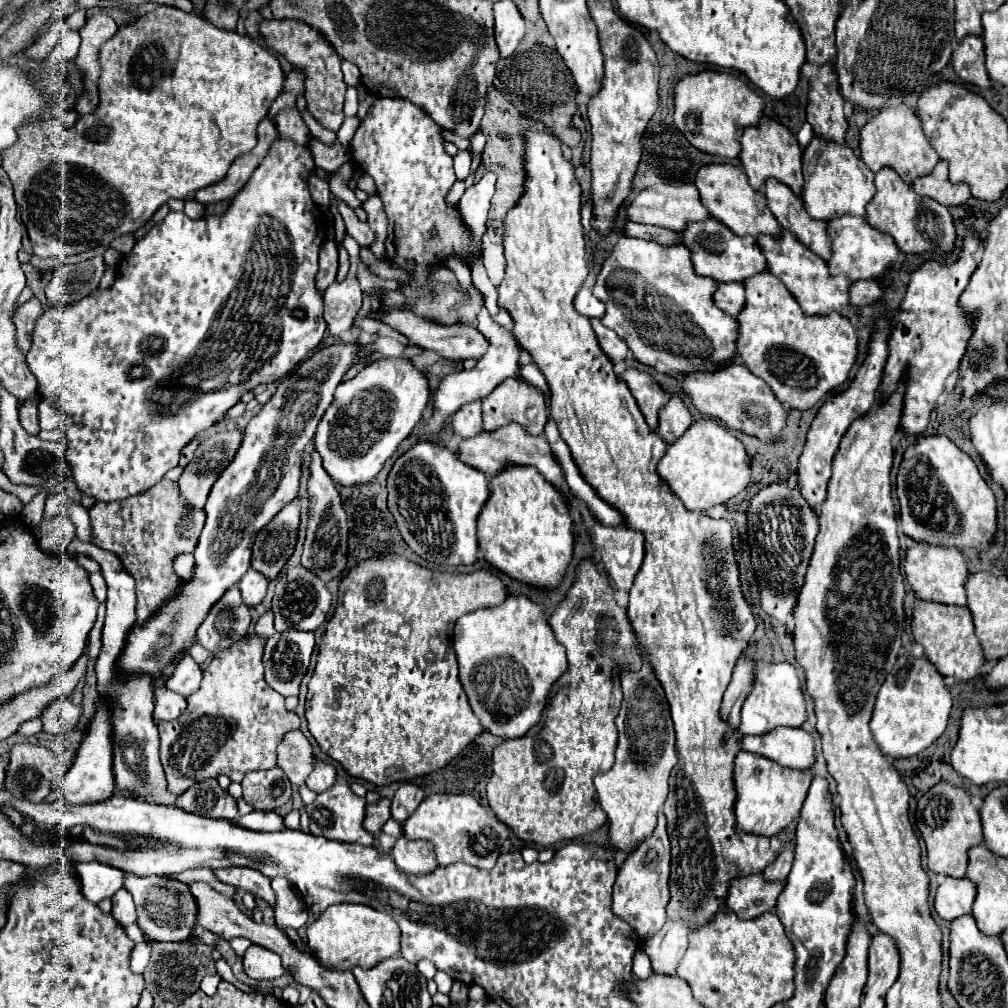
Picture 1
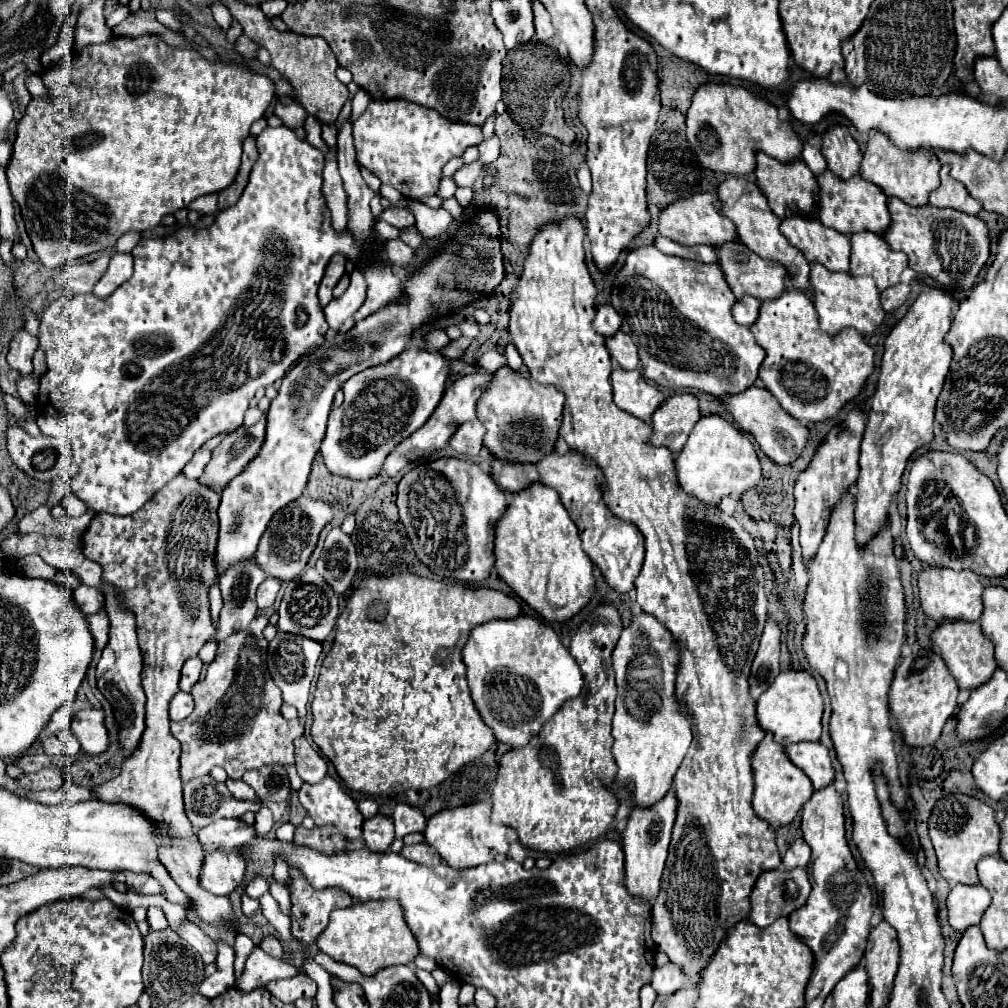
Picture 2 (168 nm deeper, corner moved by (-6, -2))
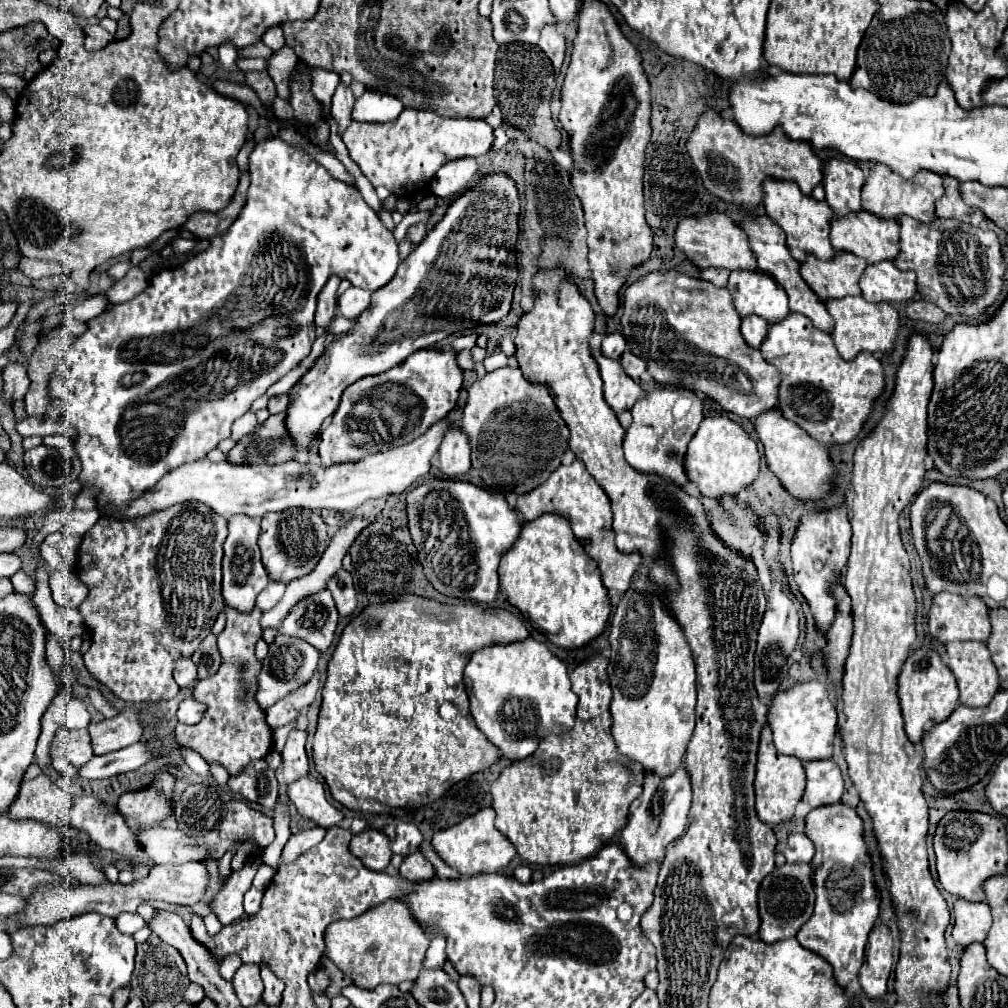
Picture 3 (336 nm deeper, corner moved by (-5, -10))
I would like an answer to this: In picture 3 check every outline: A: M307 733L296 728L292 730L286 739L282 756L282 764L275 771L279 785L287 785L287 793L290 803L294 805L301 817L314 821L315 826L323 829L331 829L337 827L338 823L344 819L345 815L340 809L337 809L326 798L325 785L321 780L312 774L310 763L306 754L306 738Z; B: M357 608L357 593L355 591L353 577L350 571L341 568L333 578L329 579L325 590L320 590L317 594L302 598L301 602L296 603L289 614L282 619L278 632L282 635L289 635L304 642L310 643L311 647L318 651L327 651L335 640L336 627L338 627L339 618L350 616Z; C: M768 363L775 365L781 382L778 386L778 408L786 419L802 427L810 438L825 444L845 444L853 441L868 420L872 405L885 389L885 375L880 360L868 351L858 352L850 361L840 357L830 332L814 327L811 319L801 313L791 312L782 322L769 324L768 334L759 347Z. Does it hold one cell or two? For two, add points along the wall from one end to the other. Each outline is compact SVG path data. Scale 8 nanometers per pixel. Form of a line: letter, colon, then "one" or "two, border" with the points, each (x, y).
A: two, border (312, 774), (303, 775), (287, 785)
B: two, border (326, 587), (333, 598), (340, 616)
C: one

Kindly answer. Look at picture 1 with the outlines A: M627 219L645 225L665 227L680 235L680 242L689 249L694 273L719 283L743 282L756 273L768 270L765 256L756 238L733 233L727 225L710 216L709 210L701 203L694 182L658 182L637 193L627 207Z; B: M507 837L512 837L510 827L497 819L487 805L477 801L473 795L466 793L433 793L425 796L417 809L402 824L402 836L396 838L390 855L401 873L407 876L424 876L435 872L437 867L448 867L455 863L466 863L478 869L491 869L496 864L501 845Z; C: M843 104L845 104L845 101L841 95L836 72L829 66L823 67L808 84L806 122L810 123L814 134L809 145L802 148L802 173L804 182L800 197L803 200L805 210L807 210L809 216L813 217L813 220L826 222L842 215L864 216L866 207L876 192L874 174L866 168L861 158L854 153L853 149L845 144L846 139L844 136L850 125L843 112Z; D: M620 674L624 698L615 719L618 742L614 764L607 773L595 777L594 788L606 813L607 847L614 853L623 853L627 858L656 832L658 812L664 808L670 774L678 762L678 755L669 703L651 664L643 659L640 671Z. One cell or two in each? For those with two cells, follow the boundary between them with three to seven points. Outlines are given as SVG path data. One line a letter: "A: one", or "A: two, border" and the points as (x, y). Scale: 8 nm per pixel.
A: two, border (709, 216), (701, 220), (690, 221), (677, 232)
B: two, border (402, 836), (407, 839), (425, 838), (428, 840), (433, 846), (435, 858), (440, 865)
C: two, border (814, 134), (818, 134), (825, 139), (844, 142)
D: one

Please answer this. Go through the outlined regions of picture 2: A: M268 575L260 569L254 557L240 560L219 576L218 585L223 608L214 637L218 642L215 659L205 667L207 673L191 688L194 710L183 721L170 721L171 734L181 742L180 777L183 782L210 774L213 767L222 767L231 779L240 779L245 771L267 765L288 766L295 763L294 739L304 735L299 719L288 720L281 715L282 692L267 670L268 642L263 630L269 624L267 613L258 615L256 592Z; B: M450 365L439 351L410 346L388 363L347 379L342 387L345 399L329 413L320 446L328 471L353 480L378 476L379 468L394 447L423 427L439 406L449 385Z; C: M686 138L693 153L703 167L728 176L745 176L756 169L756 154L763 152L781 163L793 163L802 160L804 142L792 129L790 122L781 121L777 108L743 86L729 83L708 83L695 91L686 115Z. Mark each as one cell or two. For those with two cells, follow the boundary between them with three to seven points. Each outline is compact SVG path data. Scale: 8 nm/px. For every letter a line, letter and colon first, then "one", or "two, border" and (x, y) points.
A: two, border (257, 613), (241, 630), (228, 634), (218, 642)
B: one
C: one

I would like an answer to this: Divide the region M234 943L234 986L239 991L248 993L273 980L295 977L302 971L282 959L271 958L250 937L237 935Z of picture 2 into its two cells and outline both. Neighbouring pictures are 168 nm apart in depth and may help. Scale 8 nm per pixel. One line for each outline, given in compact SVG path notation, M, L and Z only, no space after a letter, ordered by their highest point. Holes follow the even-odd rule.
M237 935L234 943L234 974L235 978L239 978L249 955L251 955L256 945L250 937L244 935Z
M256 945L249 955L242 975L235 980L237 990L248 993L259 987L267 986L273 980L295 977L302 969L295 968L282 959L271 958Z

